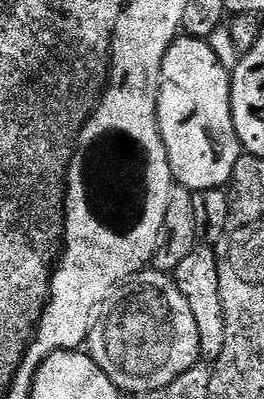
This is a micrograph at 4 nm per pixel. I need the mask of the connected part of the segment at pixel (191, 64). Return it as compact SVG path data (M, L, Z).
M177 37L166 52L156 115L172 176L179 185L195 192L218 190L231 183L236 162L242 156L232 115L232 79L205 39Z

